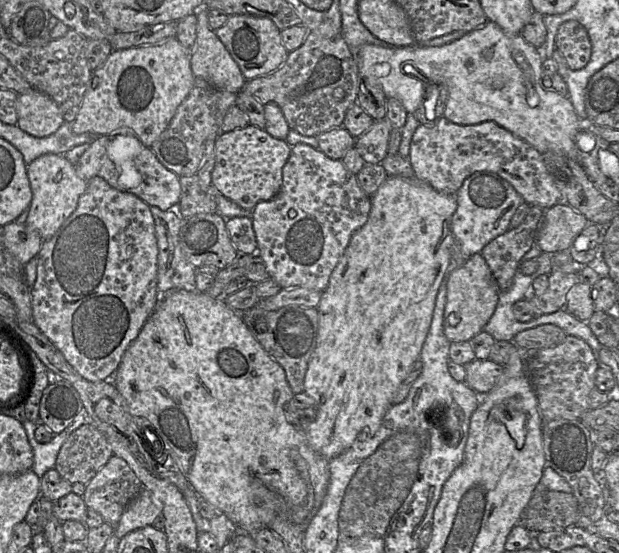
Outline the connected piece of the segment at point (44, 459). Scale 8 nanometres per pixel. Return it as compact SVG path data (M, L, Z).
M27 419L22 424L33 450L33 465L31 470L41 478L46 471L54 468L60 447L68 437L67 431L54 435L47 443L40 443L35 439L35 429L40 423Z

